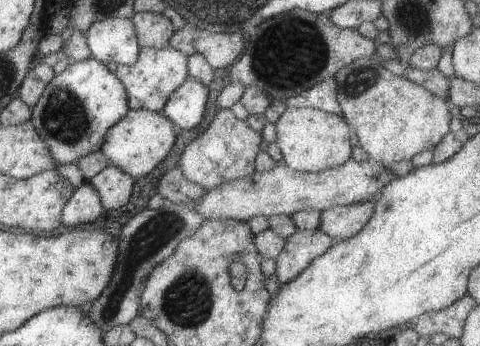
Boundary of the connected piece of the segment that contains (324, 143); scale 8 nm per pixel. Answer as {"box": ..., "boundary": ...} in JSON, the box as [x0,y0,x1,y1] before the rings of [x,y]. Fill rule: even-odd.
{"box":[275,108,350,173],"boundary":[[[286,108],[275,123],[276,145],[282,163],[296,171],[314,173],[341,166],[350,158],[349,127],[342,115],[334,115],[316,108]]]}

